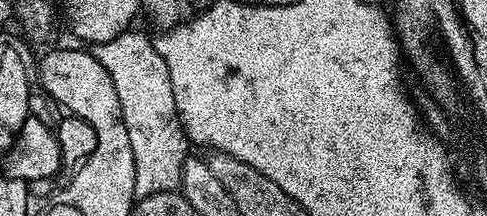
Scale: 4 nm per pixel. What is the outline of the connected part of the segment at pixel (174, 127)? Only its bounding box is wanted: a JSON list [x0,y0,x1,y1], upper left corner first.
[89,28,189,199]

